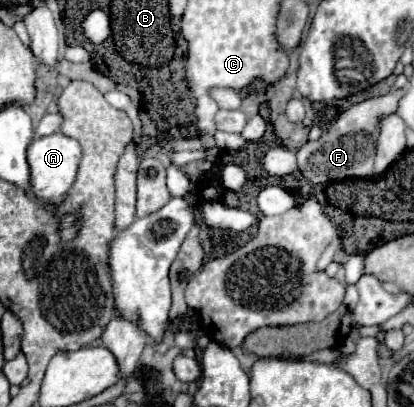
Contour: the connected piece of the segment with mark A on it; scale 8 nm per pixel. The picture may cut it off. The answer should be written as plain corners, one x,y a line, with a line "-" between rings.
62,133
34,139
26,151
28,165
30,165
30,193
38,199
60,201
76,179
80,155
82,155
82,149
78,147
78,141
70,139

